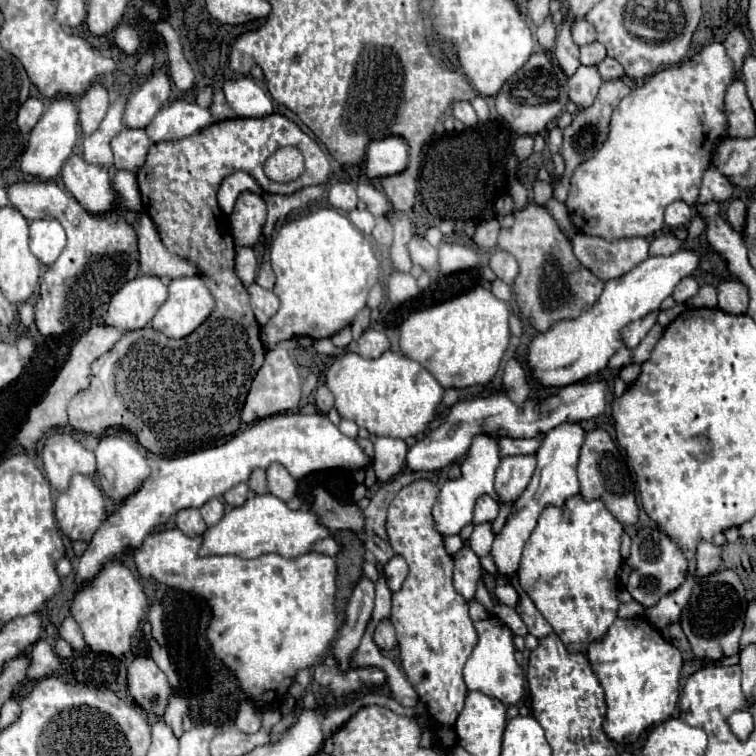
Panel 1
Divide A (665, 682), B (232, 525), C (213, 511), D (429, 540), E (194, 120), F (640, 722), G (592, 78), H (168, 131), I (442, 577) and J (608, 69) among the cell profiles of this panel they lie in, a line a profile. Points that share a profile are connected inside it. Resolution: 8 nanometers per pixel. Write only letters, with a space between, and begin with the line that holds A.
A F
B
C
D I
E H
G
J

